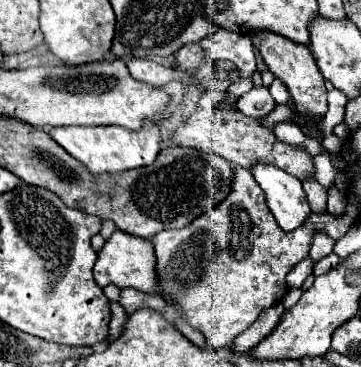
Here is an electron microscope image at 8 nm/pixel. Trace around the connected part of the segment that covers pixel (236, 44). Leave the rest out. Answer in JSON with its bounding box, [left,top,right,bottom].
[200,28,256,78]

